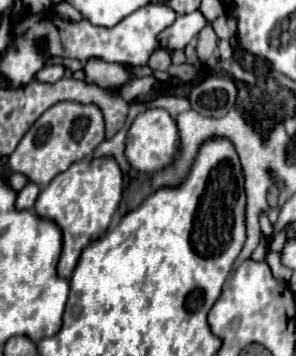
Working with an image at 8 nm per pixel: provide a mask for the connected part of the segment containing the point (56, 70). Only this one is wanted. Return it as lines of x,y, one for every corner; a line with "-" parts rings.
46,66
36,74
36,80
40,82
58,82
64,76
64,66

